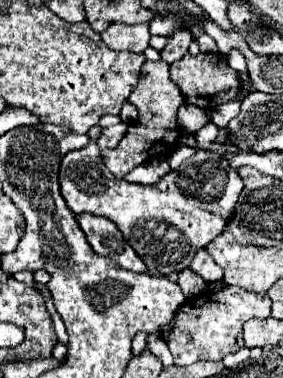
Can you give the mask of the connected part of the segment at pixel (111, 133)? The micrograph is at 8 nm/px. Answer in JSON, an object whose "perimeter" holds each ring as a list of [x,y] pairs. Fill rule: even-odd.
{"perimeter":[[[124,123],[102,129],[102,135],[100,135],[98,141],[96,141],[98,147],[100,147],[100,151],[104,151],[104,149],[114,149],[114,147],[120,143],[120,139],[124,137],[124,133],[126,133],[126,125],[124,125]]]}

